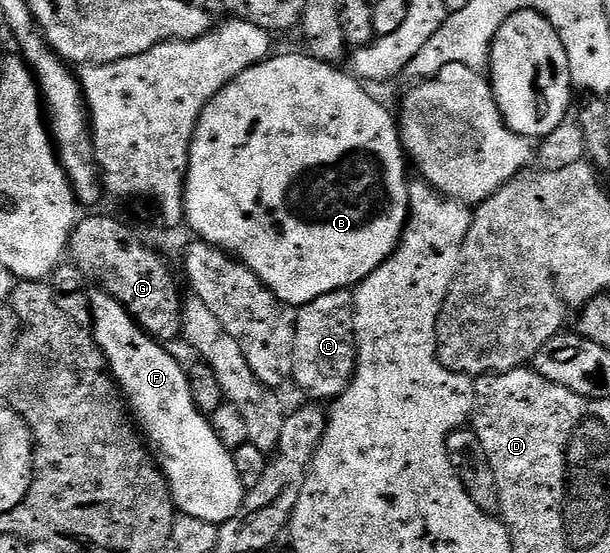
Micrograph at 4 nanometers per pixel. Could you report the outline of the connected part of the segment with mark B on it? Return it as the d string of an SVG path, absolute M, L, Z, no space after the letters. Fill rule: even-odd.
M304 52L301 53L285 53L282 57L276 57L276 55L270 56L259 64L252 65L247 71L243 71L243 75L239 75L234 81L227 83L227 87L219 90L215 95L215 99L211 99L211 103L207 103L207 107L195 127L195 135L189 148L189 170L185 176L185 221L187 225L190 225L190 227L197 232L196 236L200 238L200 240L206 241L208 245L214 245L216 249L224 249L226 253L232 255L236 260L240 261L242 265L249 268L278 299L284 301L285 304L290 307L306 305L315 299L319 299L323 295L331 295L340 289L352 290L354 287L360 285L362 281L365 281L367 275L378 272L383 262L397 250L397 245L401 242L405 224L409 221L409 198L411 196L411 181L405 178L407 158L405 149L401 146L399 125L395 120L394 114L392 117L392 115L365 90L368 88L366 88L356 76L350 75L348 72L345 74L344 71L341 70L341 67L337 65L329 65L326 61L320 61L314 57L310 57Z

